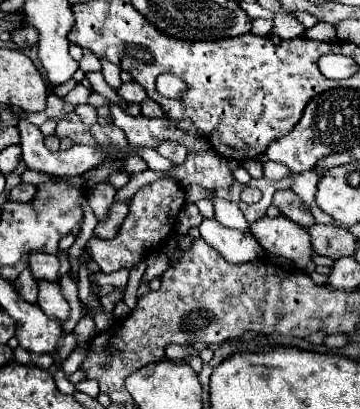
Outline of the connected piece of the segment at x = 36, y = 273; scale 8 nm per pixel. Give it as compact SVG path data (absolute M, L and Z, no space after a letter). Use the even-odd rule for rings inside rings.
M31 253L29 255L29 269L35 279L53 281L59 273L59 259L49 253Z

